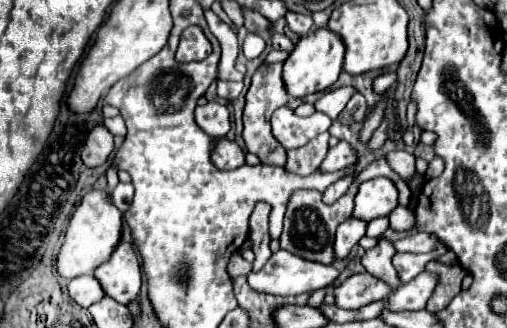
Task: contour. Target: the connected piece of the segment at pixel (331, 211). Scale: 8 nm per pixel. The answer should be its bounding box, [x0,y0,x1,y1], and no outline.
[281,159,411,265]

